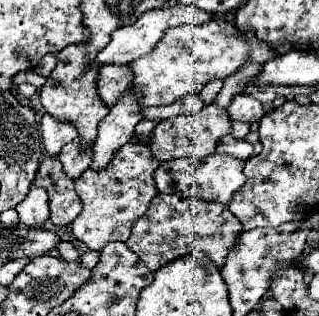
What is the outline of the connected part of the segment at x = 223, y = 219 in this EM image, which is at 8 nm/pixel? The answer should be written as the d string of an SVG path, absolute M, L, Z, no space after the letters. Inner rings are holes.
M156 195L150 201L148 211L134 223L126 245L146 263L152 273L178 257L198 251L206 253L216 267L222 267L230 249L234 247L234 237L238 237L242 231L242 223L222 203L182 195Z

